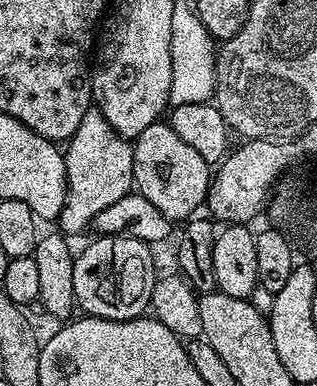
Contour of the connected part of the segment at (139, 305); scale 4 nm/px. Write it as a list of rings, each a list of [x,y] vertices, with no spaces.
[[[95,236],[95,241],[74,258],[72,287],[77,308],[83,314],[113,321],[141,317],[150,309],[156,280],[154,253],[140,239],[121,236]]]

